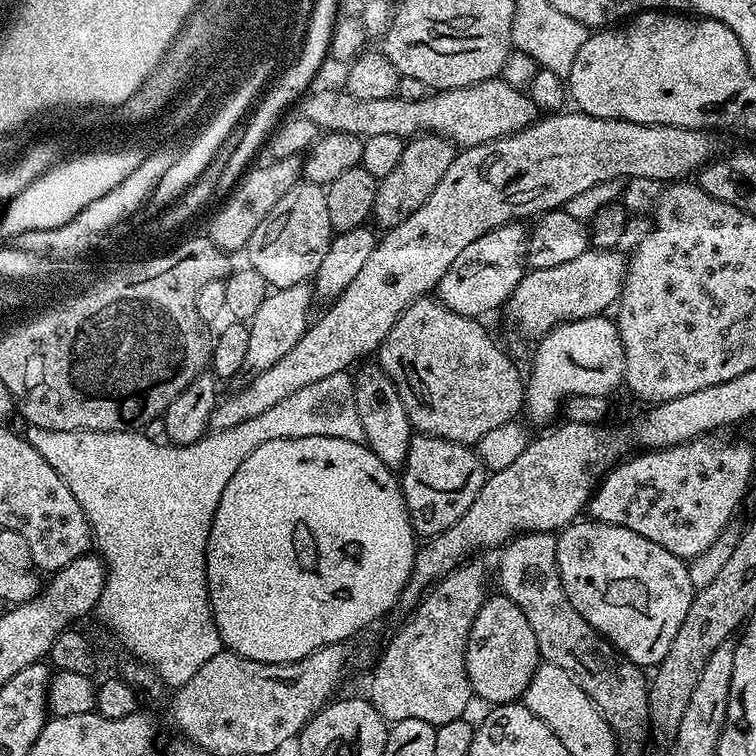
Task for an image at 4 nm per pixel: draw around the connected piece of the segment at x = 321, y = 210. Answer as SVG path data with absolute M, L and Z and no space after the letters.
M298 182L278 198L274 210L270 210L270 214L258 222L258 230L250 234L247 263L273 289L308 284L315 277L318 266L322 266L322 258L326 258L333 235L325 189L319 184Z

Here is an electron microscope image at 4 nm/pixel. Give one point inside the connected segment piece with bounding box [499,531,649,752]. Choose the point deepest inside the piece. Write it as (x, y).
(529, 576)

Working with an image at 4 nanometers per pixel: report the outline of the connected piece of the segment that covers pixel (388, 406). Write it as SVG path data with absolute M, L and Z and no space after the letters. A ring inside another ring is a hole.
M365 363L360 373L355 373L354 383L356 385L356 401L358 402L358 418L362 418L362 430L364 431L364 443L368 449L378 458L382 458L382 462L387 468L393 470L403 469L406 458L408 457L408 447L414 435L414 429L410 418L406 414L406 406L402 406L402 398L398 394L398 390L394 386L394 382L384 373L379 363Z

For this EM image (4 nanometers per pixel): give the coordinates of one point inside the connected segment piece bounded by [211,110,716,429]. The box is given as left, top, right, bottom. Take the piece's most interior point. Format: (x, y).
(528, 173)

